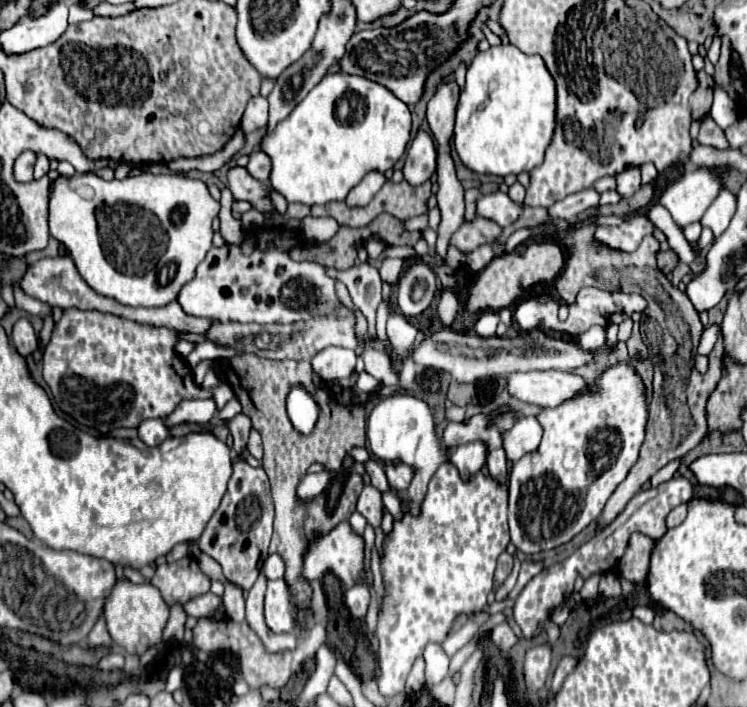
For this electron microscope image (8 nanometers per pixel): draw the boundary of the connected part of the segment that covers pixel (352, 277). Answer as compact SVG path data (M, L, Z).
M369 263L353 265L351 269L339 273L334 268L327 267L326 274L339 279L347 285L349 295L353 299L353 305L363 313L368 323L368 334L376 336L376 312L381 303L381 277L375 267Z

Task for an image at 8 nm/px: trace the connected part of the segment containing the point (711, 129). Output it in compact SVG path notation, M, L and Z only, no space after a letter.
M707 117L707 119L703 121L697 141L699 141L701 145L711 145L711 147L721 149L721 151L731 149L731 145L729 145L727 137L723 137L723 129L719 129L719 127L711 121L711 117Z

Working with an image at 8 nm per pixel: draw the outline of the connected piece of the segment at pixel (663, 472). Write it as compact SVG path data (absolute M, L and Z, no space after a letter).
M671 461L671 463L667 463L663 469L659 469L659 471L651 477L651 487L657 487L659 483L669 481L669 479L675 475L677 467L679 467L679 461Z

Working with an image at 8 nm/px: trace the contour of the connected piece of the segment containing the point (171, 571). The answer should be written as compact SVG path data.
M191 555L175 563L159 565L151 583L161 591L169 607L177 603L183 605L209 591L209 577L199 569L197 559Z

